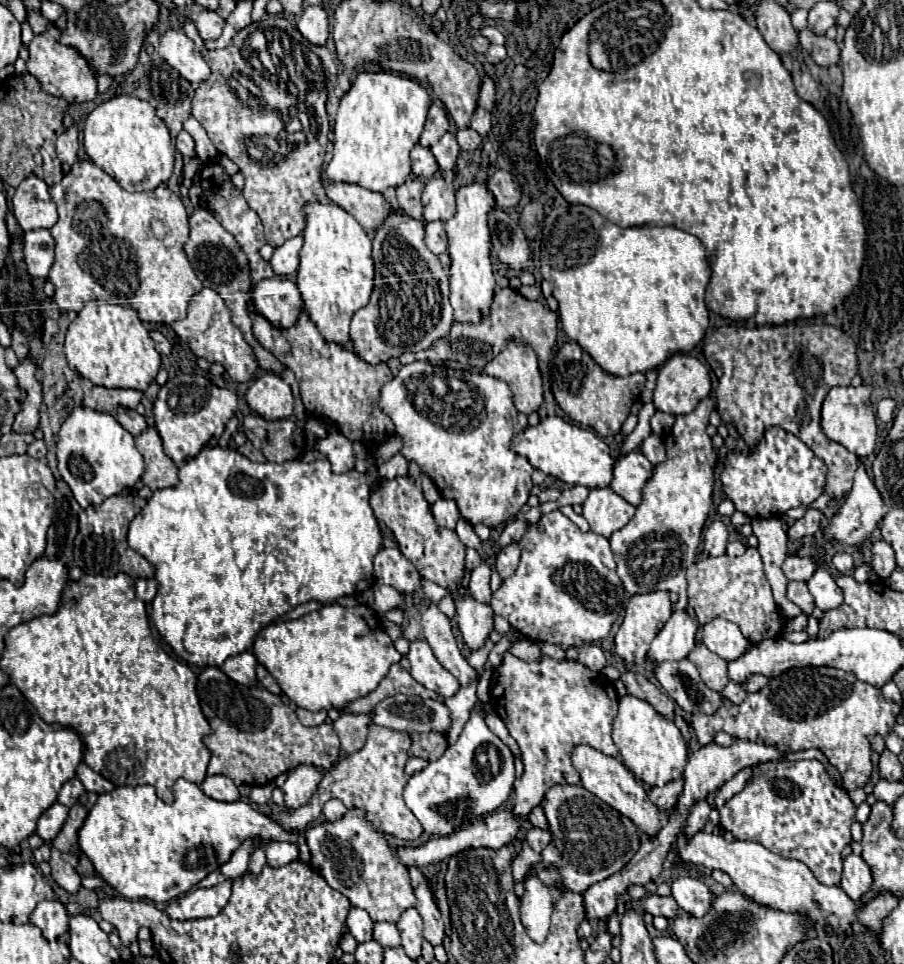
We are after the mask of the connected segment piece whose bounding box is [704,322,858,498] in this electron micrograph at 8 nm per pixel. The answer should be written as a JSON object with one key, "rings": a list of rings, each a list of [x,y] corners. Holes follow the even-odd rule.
{"rings":[[[794,322],[782,324],[782,326],[758,326],[758,328],[744,328],[744,326],[730,324],[730,326],[722,326],[722,328],[714,330],[714,334],[712,334],[710,338],[706,338],[706,342],[704,342],[704,356],[706,356],[706,362],[710,364],[710,368],[714,370],[714,374],[718,376],[718,388],[716,388],[716,404],[718,404],[718,410],[730,416],[730,422],[734,424],[734,428],[738,430],[738,434],[744,438],[744,442],[746,442],[750,448],[762,438],[762,432],[764,432],[770,424],[778,424],[780,428],[786,428],[788,432],[792,432],[794,436],[798,436],[802,442],[806,442],[806,444],[826,462],[826,466],[828,466],[826,492],[830,492],[832,498],[842,498],[844,494],[848,494],[848,490],[852,488],[854,472],[856,472],[856,468],[858,468],[858,456],[852,454],[850,450],[846,450],[842,444],[830,440],[830,438],[822,432],[822,426],[820,426],[820,408],[822,408],[822,402],[824,402],[824,398],[826,398],[826,392],[830,392],[830,388],[834,388],[834,386],[838,386],[838,384],[842,384],[842,386],[850,384],[850,380],[852,380],[852,378],[856,376],[856,372],[858,372],[856,344],[854,344],[854,340],[852,340],[844,330],[840,330],[840,328],[836,328],[836,326],[828,326],[828,324],[794,324]],[[776,338],[788,338],[788,340],[784,340],[782,344],[780,344],[780,340],[778,340],[778,350],[780,350],[780,360],[782,360],[782,362],[780,362],[780,376],[776,376]]]}

